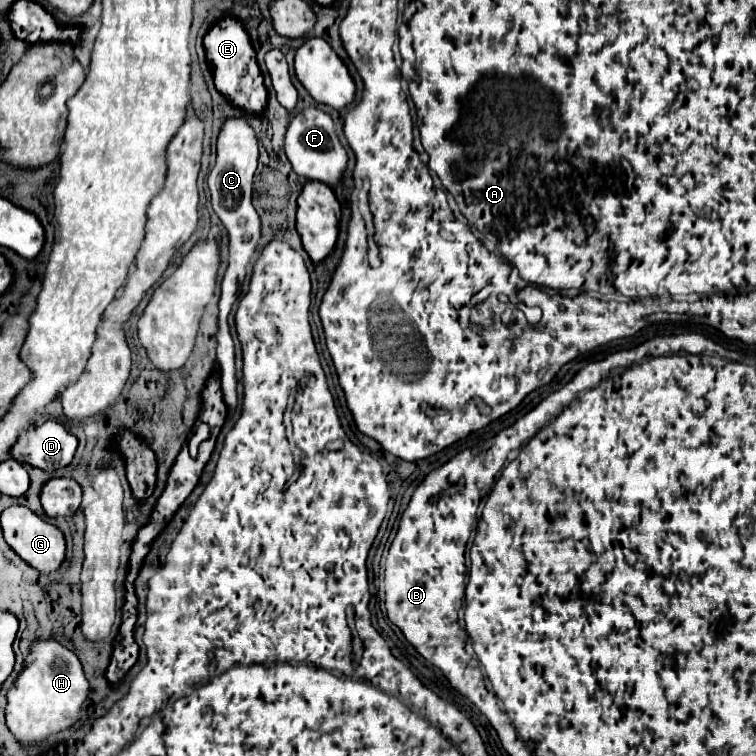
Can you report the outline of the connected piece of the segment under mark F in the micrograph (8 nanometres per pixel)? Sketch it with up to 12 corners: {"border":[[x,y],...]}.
{"border":[[317,107],[293,115],[285,153],[297,175],[339,183],[347,153]]}

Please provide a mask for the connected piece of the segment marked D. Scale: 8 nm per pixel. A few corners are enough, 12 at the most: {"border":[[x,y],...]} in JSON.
{"border":[[49,419],[9,455],[43,471],[71,463],[77,437]]}

